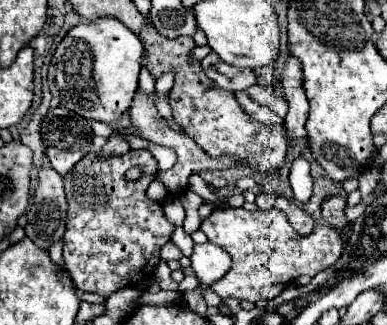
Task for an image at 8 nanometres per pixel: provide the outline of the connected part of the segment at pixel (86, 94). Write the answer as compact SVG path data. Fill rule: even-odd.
M99 17L91 23L75 25L63 37L49 65L49 75L47 75L49 89L51 89L51 95L61 101L61 107L79 113L85 119L111 123L129 109L131 99L137 91L141 65L143 65L143 41L115 17Z

